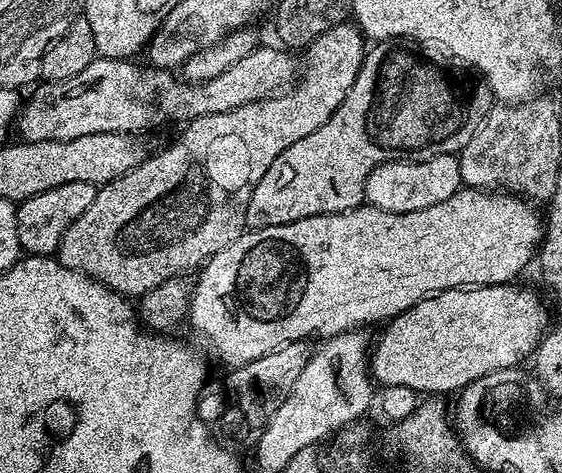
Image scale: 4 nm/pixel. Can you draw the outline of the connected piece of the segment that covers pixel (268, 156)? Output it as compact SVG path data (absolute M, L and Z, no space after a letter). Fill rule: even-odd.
M357 25L328 28L324 36L316 36L316 40L305 47L306 66L304 62L300 77L289 88L272 98L232 108L232 112L216 112L190 119L181 127L182 135L171 146L164 147L159 154L151 153L136 168L97 187L92 204L63 232L56 251L58 261L95 278L109 290L115 290L130 300L141 298L168 280L197 271L209 258L216 256L220 248L228 248L228 244L244 233L247 229L246 205L264 172L272 168L272 160L296 144L296 140L304 140L304 136L316 132L316 128L340 108L367 53L367 39ZM206 178L214 186L206 186Z

